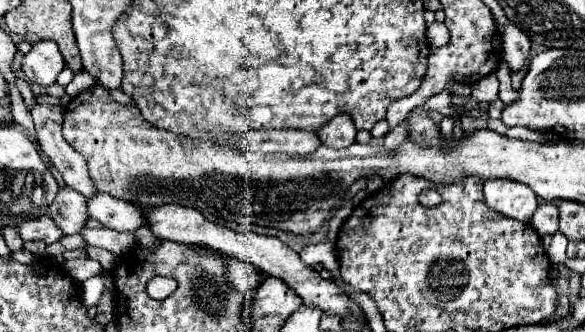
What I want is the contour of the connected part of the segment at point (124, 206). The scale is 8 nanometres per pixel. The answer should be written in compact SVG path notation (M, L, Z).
M98 193L94 197L86 197L86 205L90 209L90 217L98 219L104 227L114 231L136 231L146 225L142 213L120 199L114 199L108 193Z

